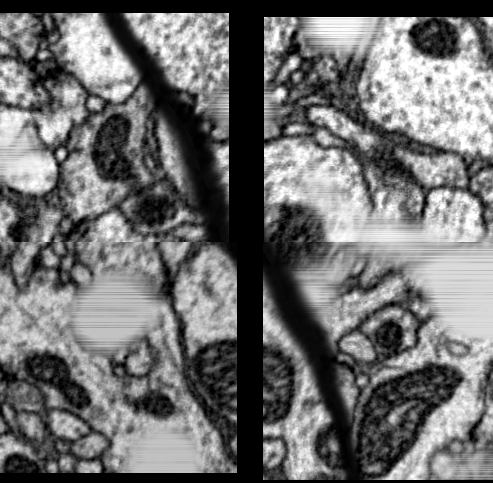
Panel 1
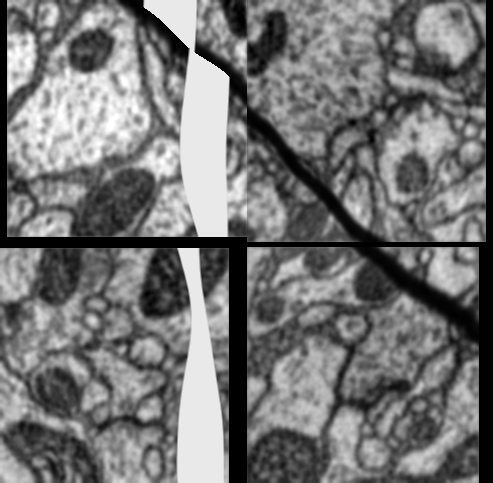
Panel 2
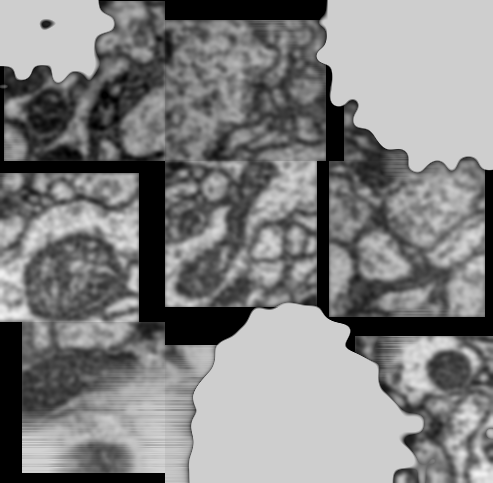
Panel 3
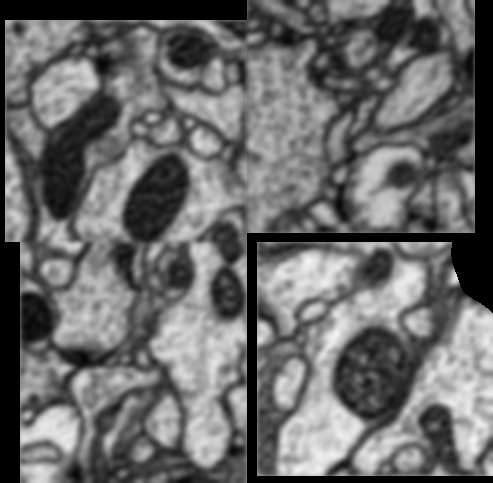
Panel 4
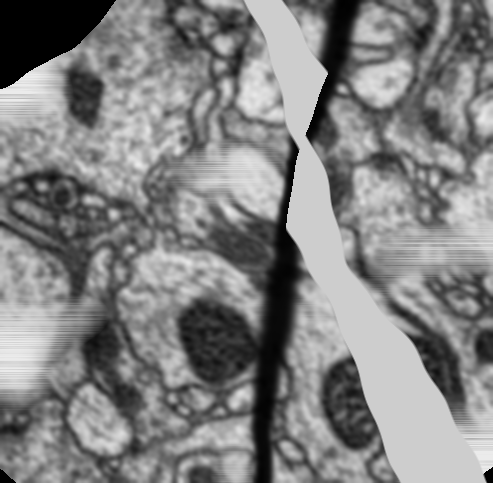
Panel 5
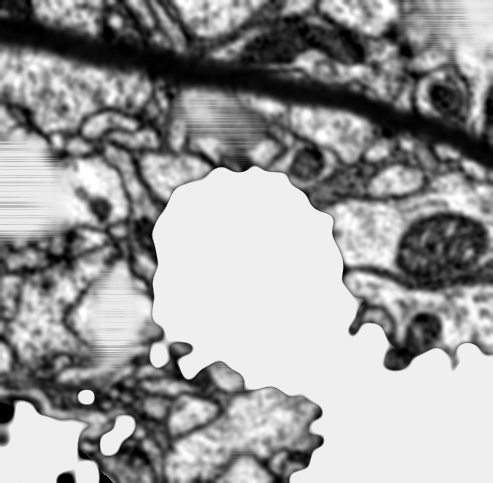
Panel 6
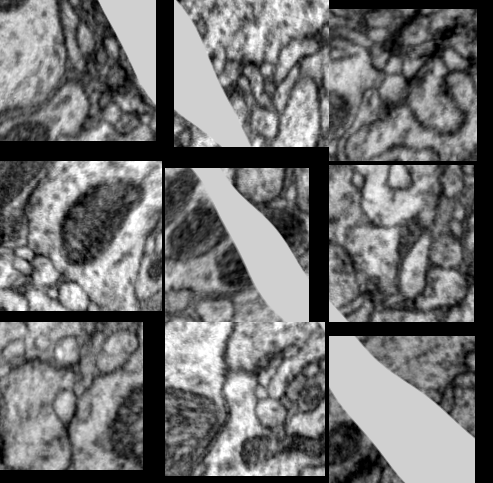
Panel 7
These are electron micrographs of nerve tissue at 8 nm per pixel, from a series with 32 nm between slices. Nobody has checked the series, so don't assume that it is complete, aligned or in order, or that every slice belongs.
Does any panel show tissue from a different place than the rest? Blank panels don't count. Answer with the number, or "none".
none

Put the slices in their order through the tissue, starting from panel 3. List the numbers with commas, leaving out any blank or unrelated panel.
3, 7, 2, 4, 6, 5, 1

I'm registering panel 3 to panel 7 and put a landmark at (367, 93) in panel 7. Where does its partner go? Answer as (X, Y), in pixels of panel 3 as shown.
(427, 398)

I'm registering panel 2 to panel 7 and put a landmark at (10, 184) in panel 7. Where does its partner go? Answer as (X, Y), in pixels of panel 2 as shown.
(121, 215)

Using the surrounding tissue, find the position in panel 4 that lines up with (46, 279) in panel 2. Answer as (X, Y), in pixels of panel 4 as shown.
(95, 106)

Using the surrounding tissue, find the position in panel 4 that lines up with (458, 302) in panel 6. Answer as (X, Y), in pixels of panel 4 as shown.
(428, 381)

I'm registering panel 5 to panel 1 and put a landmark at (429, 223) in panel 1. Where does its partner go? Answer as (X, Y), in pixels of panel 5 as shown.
(109, 405)

